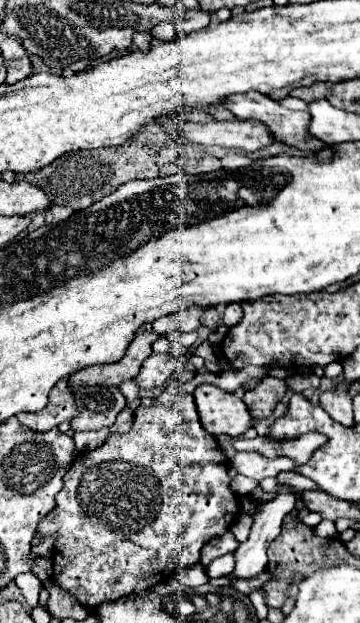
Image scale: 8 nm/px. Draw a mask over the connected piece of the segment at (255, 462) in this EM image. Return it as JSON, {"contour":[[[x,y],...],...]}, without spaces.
{"contour":[[[237,453],[233,459],[233,467],[257,482],[265,477],[275,477],[281,471],[293,471],[293,463],[289,463],[289,459],[275,459],[275,461],[267,461],[261,459],[261,455],[253,455],[253,453]]]}

